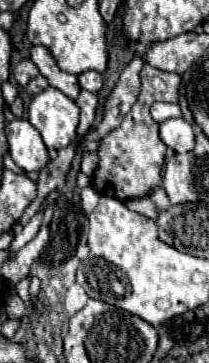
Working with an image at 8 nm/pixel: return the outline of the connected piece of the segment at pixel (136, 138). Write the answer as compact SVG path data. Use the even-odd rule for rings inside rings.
M144 65L140 71L140 81L142 81L142 91L132 105L130 113L126 113L122 125L108 133L100 143L98 143L98 169L94 171L92 185L100 195L112 195L116 199L138 199L138 197L148 197L156 187L162 187L162 177L160 169L164 165L164 155L166 155L166 145L160 139L158 133L158 123L150 117L150 105L156 101L168 101L168 103L178 103L180 95L180 85L182 77L178 73L166 73L160 71L152 65ZM152 77L162 79L162 85L152 85Z

